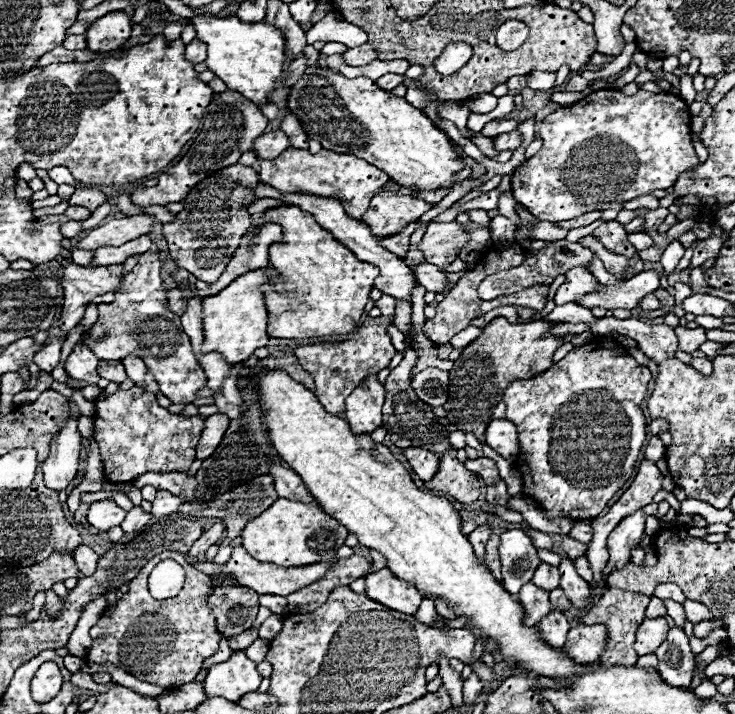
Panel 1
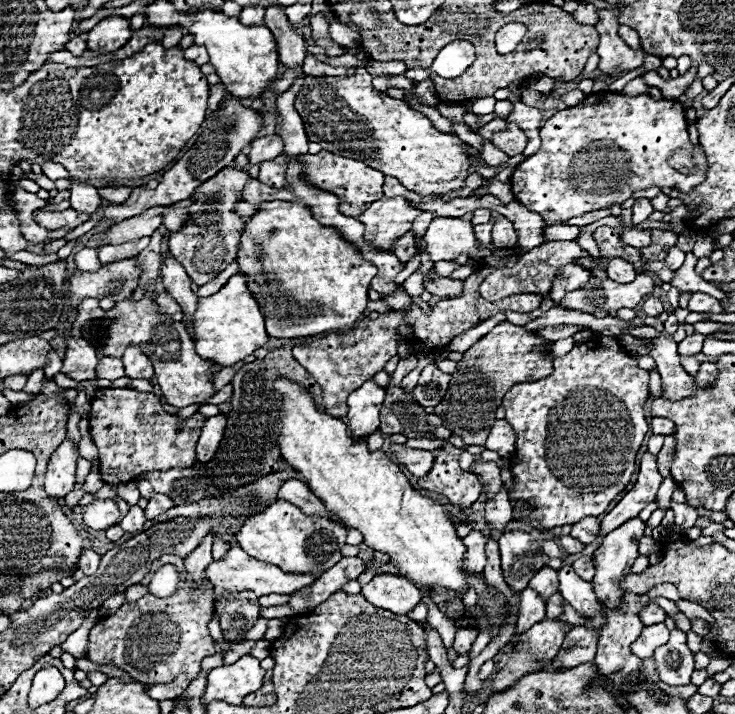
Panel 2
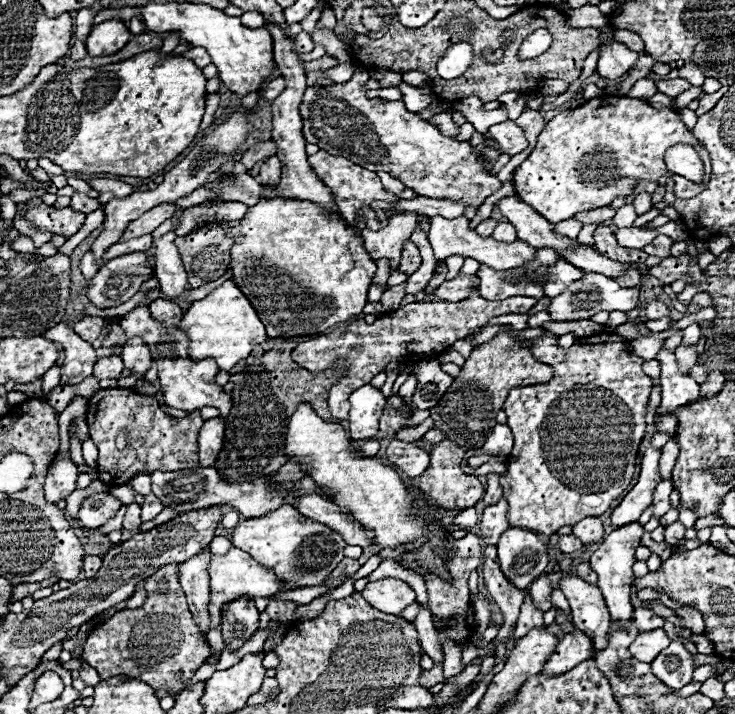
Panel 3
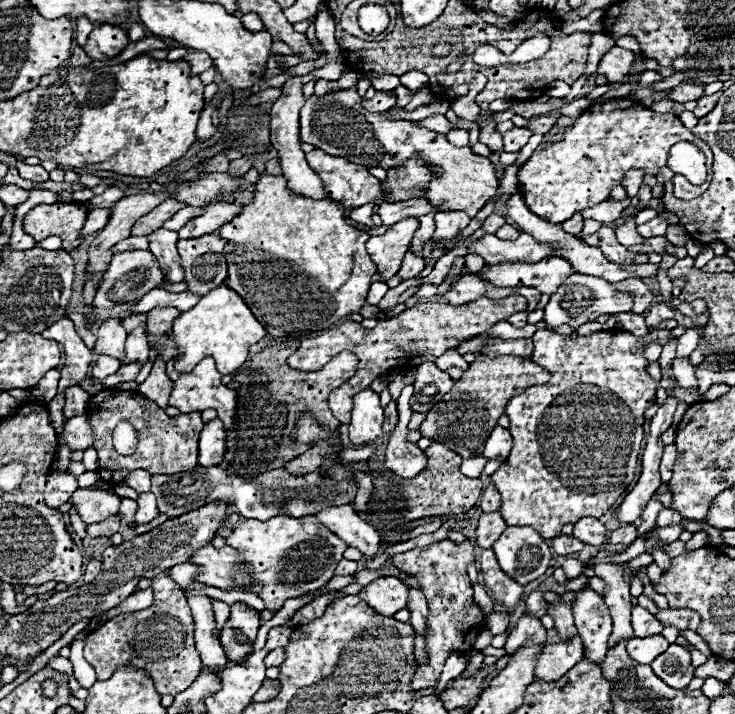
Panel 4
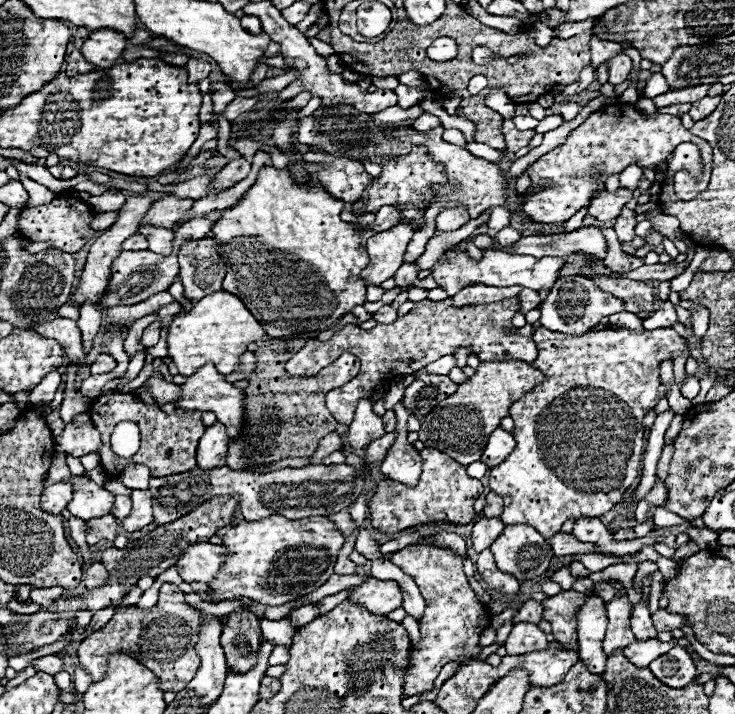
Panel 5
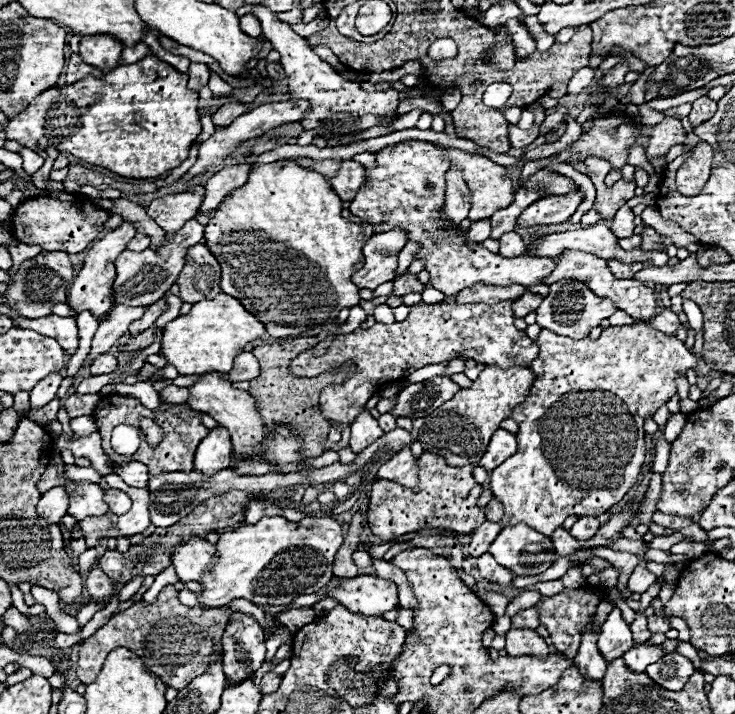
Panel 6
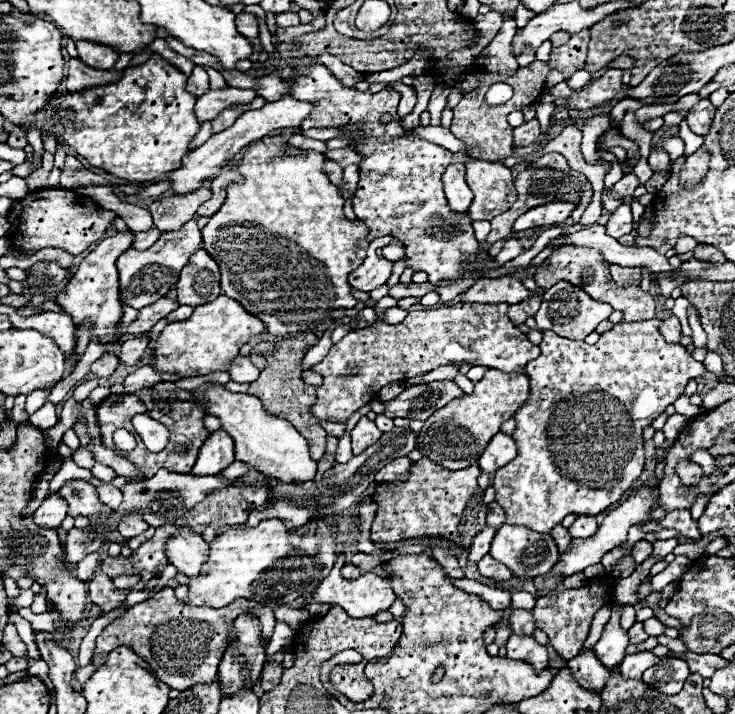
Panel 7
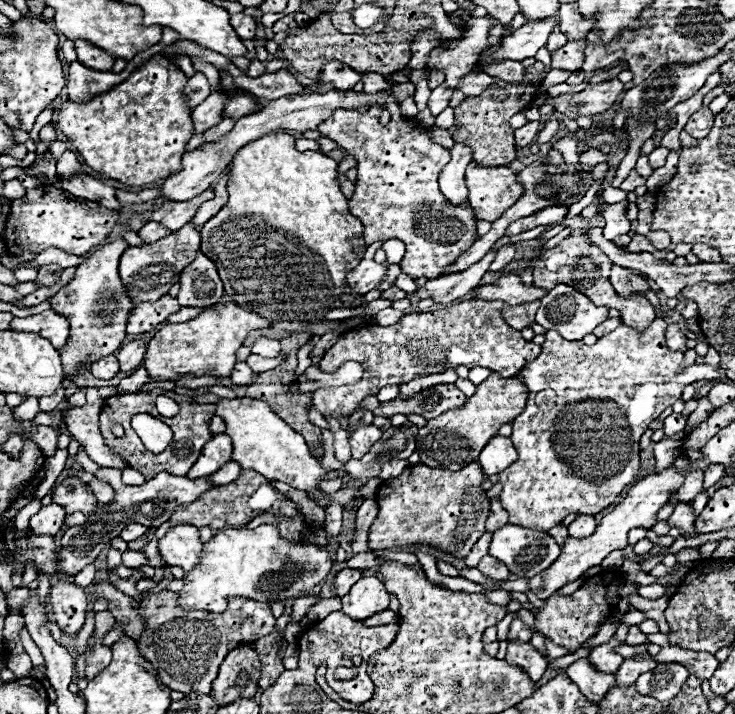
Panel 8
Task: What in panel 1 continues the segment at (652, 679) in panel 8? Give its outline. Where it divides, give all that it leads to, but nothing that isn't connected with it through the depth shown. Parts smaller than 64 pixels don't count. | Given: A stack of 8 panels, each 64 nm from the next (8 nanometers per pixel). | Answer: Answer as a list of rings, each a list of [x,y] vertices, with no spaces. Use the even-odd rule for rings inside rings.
[[[670,628],[668,638],[658,646],[658,660],[658,670],[670,686],[690,686],[694,654],[690,652],[688,636],[682,628]]]

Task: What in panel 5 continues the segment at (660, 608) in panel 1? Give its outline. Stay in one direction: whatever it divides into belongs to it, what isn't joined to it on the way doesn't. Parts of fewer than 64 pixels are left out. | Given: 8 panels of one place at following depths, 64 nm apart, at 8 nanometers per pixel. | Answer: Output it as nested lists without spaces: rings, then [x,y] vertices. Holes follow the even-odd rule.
[[[638,602],[632,610],[632,632],[636,640],[650,640],[650,638],[656,638],[658,634],[652,626],[652,618],[646,602]]]

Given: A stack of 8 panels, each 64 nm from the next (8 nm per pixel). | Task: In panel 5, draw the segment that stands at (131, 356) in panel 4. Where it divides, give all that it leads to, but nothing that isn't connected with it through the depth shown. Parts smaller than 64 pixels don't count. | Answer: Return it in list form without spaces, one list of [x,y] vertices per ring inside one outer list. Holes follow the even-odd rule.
[[[152,312],[152,314],[144,316],[144,318],[138,318],[138,320],[136,320],[136,322],[134,322],[134,324],[128,328],[128,334],[126,334],[124,348],[126,348],[126,352],[128,352],[130,356],[134,356],[136,352],[144,350],[144,346],[140,344],[140,336],[142,336],[144,328],[156,320],[156,316],[158,316],[158,314],[156,314],[156,312]]]

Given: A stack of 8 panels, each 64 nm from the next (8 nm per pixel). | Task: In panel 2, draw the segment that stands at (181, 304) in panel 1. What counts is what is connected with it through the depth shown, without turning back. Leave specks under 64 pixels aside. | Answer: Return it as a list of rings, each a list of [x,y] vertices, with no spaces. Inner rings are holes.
[[[160,292],[156,296],[156,304],[158,304],[158,312],[164,312],[166,316],[170,316],[172,320],[182,320],[182,308],[174,302],[174,298],[168,298],[166,292]]]

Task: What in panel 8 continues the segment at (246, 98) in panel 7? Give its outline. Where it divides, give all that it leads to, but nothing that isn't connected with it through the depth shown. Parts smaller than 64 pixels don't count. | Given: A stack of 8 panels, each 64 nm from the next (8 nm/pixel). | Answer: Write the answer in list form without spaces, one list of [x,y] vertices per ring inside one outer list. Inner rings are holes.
[[[212,92],[202,104],[198,104],[198,106],[194,108],[194,112],[192,112],[192,122],[194,122],[196,134],[206,132],[208,128],[216,126],[216,124],[222,120],[220,110],[223,110],[228,98],[228,94],[224,92]]]

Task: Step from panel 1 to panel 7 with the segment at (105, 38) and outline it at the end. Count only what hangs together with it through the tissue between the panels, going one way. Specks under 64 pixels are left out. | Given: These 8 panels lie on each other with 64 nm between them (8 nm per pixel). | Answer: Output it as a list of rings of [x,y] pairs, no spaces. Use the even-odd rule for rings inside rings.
[[[78,40],[76,42],[78,48],[78,58],[98,70],[112,70],[116,60],[118,60],[118,52],[112,50],[110,46],[104,44],[96,44],[96,42],[88,42],[88,40]]]

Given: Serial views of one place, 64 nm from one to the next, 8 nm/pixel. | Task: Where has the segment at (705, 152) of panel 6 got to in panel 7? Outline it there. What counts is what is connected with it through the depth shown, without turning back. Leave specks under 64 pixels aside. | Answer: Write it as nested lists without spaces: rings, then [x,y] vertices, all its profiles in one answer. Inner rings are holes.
[[[702,148],[696,150],[694,154],[690,154],[686,164],[684,164],[684,170],[680,173],[680,184],[686,186],[686,188],[696,186],[706,176],[708,160],[710,160],[710,154]]]

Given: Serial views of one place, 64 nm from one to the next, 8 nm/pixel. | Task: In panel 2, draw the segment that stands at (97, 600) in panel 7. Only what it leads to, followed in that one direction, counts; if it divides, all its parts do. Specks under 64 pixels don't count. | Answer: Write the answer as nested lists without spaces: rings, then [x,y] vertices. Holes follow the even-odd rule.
[[[84,550],[82,556],[80,556],[80,560],[78,560],[78,568],[86,576],[92,576],[92,572],[96,572],[98,564],[100,564],[100,556],[96,552],[92,552],[92,550]]]

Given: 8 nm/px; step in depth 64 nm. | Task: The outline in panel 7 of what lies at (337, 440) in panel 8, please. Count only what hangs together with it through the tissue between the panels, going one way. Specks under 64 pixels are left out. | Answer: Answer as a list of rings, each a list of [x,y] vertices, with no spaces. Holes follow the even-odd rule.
[[[344,432],[338,438],[338,450],[336,450],[336,462],[348,462],[352,458],[352,448],[350,448],[350,434]]]

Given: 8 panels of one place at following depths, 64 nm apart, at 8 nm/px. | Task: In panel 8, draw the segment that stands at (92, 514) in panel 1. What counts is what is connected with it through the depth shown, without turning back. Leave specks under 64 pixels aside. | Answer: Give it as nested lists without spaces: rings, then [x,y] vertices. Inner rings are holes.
[[[68,478],[62,484],[58,484],[52,492],[52,502],[60,504],[62,508],[66,508],[66,512],[84,512],[90,514],[96,508],[96,498],[90,492],[88,484],[84,484],[78,478]]]

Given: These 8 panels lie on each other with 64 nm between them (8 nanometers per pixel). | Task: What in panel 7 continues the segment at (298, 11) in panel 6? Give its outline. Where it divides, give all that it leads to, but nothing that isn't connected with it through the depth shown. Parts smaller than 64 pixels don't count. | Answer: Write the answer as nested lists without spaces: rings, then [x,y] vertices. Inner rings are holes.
[[[284,12],[284,14],[276,16],[276,26],[278,28],[288,28],[288,26],[296,26],[296,24],[300,24],[296,12]]]

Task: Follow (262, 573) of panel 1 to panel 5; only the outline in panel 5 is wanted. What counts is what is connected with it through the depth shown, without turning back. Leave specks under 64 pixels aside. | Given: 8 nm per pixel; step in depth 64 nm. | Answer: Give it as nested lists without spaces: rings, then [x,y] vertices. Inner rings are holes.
[[[196,542],[190,544],[180,560],[176,562],[176,568],[180,568],[180,576],[184,582],[210,582],[218,568],[224,562],[224,548],[214,546],[210,542]]]

